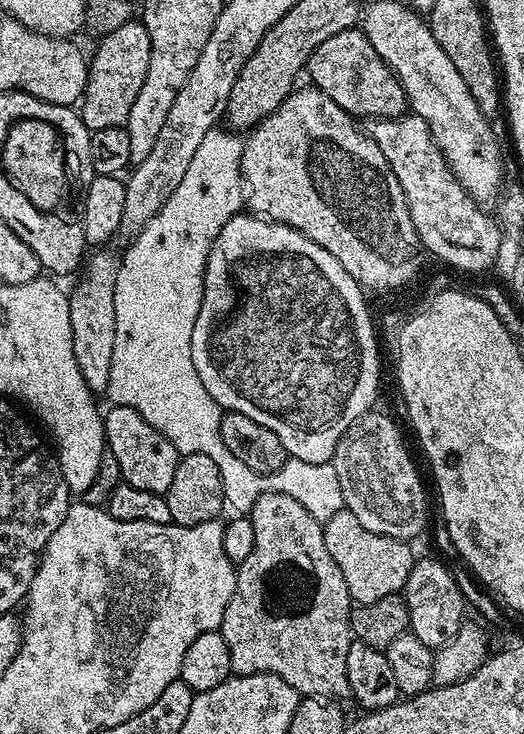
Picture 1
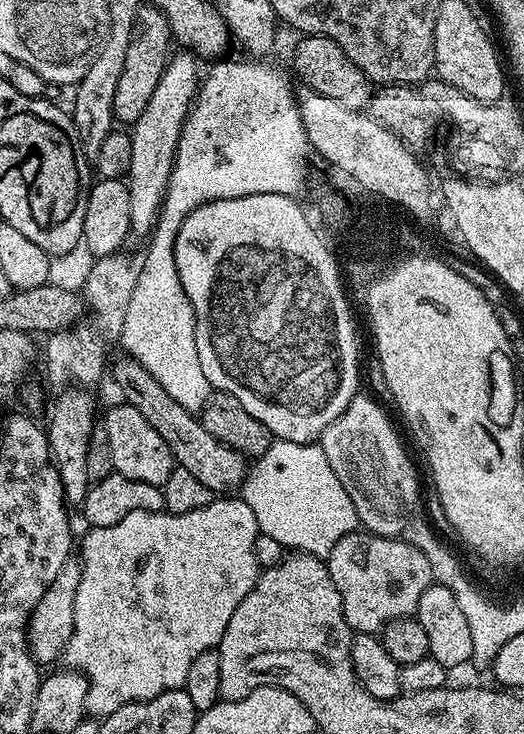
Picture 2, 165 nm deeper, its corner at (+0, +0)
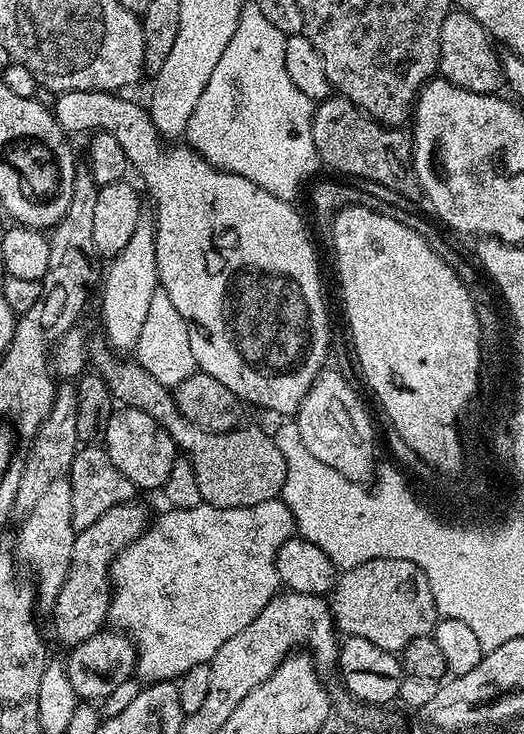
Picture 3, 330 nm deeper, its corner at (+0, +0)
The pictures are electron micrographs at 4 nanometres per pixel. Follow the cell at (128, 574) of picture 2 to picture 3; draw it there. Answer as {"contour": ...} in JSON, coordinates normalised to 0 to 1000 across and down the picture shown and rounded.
{"contour":[[[529,678],[492,684],[492,689],[469,689],[468,692],[418,692],[384,684],[368,692],[332,692],[313,695],[305,704],[292,707],[277,719],[273,728],[248,744],[240,744],[214,764],[214,778],[210,781],[210,794],[214,797],[214,819],[206,827],[204,849],[223,861],[235,861],[250,872],[260,883],[260,914],[258,920],[275,929],[334,929],[344,925],[363,907],[397,905],[416,886],[424,886],[427,876],[437,869],[447,869],[454,858],[469,858],[492,837],[500,837],[500,826],[515,820],[536,805],[538,797],[531,787],[527,775],[527,762],[531,749],[538,738],[546,738],[565,725],[565,713],[553,700],[553,695],[544,689],[540,680]]]}

